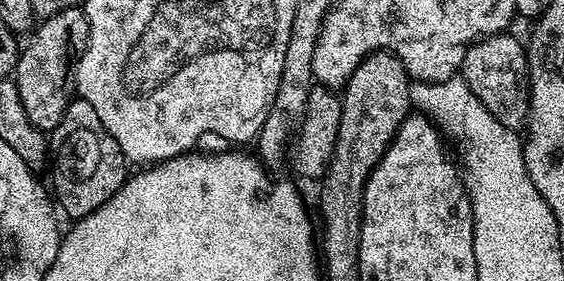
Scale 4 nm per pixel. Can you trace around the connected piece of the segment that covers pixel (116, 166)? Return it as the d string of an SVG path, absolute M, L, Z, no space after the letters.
M80 96L75 97L68 104L60 124L49 135L48 158L52 166L54 162L55 195L53 194L53 197L56 202L56 197L58 197L58 202L62 205L63 212L70 217L70 220L77 220L96 212L96 208L104 205L124 185L128 177L128 169L126 170L126 166L128 167L127 159L122 157L122 151L119 150L114 139L103 131L92 104L88 104L88 100L84 100Z

